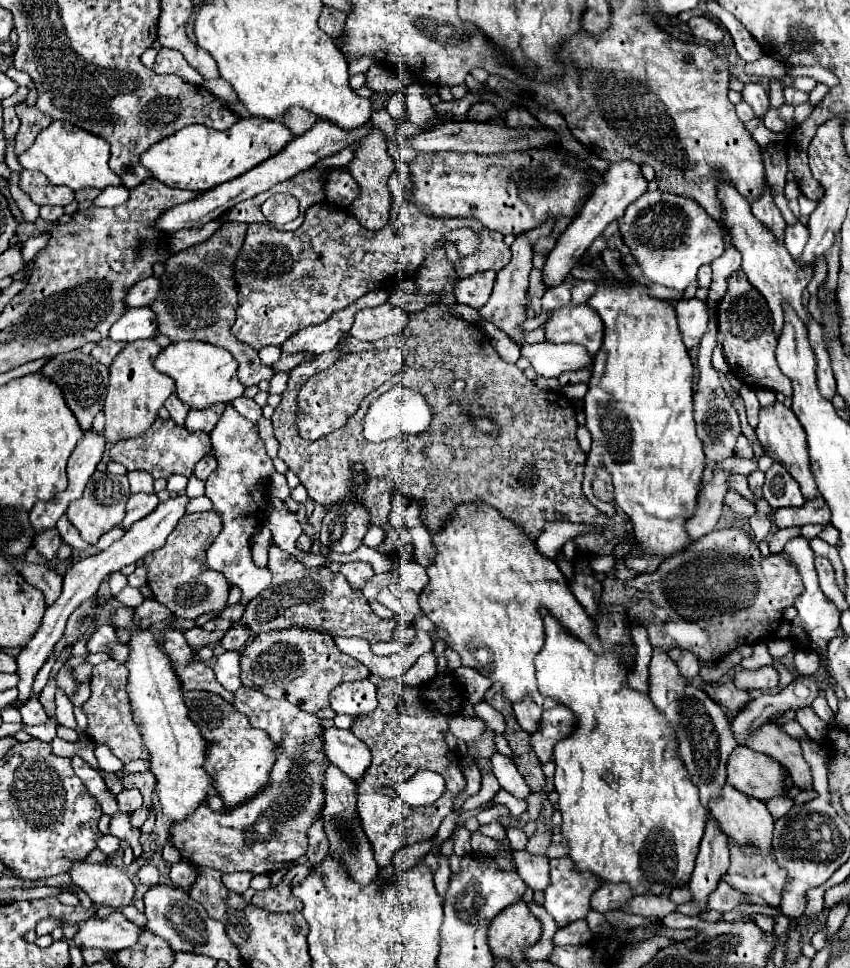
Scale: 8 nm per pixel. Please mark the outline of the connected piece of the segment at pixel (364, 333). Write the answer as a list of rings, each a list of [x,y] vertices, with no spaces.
[[[385,302],[375,308],[359,310],[359,314],[355,314],[355,322],[349,332],[357,340],[375,342],[391,334],[397,334],[405,326],[405,322],[407,322],[407,314],[401,308]]]

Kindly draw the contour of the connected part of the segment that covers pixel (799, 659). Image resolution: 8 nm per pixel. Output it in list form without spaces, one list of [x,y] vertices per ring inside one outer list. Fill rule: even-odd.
[[[797,650],[794,655],[794,664],[797,675],[813,675],[820,667],[820,655],[812,650]]]

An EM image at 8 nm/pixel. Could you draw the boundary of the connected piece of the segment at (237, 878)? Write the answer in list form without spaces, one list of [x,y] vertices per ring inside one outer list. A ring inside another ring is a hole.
[[[233,872],[233,874],[223,874],[223,884],[229,888],[229,890],[233,890],[233,892],[237,892],[237,894],[243,894],[247,888],[249,888],[249,882],[251,882],[251,874],[247,874],[247,872]]]

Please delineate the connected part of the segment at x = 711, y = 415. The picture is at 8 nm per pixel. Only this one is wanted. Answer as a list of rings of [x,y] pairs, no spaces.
[[[709,306],[709,328],[705,332],[705,336],[701,338],[699,344],[699,356],[697,356],[697,366],[699,366],[699,382],[697,382],[697,392],[693,396],[693,406],[695,406],[695,422],[697,422],[697,436],[703,442],[703,450],[707,454],[707,460],[711,462],[719,462],[723,458],[733,456],[733,448],[735,442],[741,434],[741,422],[739,422],[739,414],[731,404],[731,398],[727,396],[719,372],[711,366],[711,354],[713,348],[717,346],[717,318],[715,318],[715,310]]]

